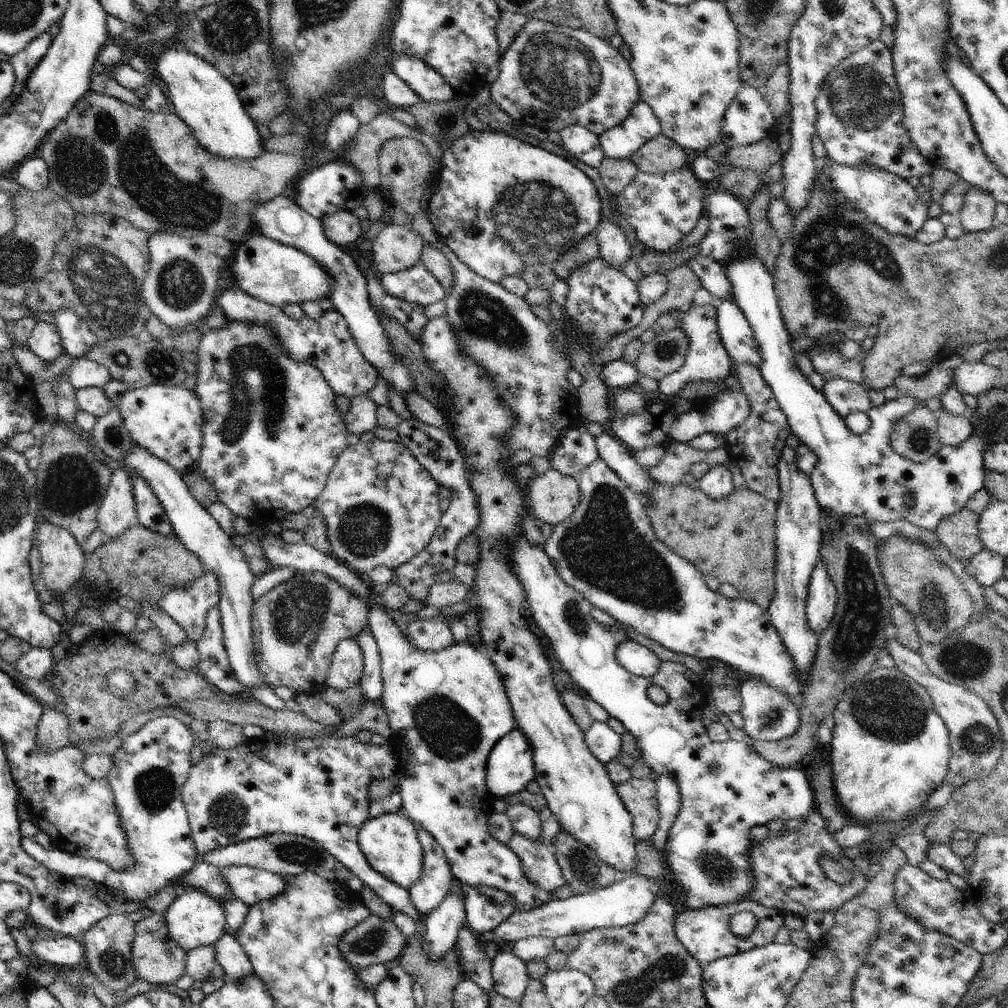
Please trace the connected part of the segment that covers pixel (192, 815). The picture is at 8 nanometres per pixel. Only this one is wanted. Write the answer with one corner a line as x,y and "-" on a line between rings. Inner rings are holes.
279,736
278,740
266,740
263,737
256,739
246,739
244,742
240,742
238,746
230,748
230,750
220,750
216,746
212,745
212,750
210,754
204,755
204,758
198,762
198,764
193,764
190,768
188,780
184,784
182,792
182,801
188,816
188,821
190,824
190,829
192,832
192,837
195,841
196,851
199,857
202,857
206,852
212,852
213,849
220,848
220,846
229,846
230,844
236,844
236,842
243,842
244,840
251,840
252,838
261,838
262,836
270,836
270,834
275,833
287,833
292,835
303,836
310,838
310,840
320,844
327,853
334,856
334,859
339,863
342,863
347,869
350,870
353,876
358,877
362,883
365,883
369,888
372,888
386,904
388,904
392,909
400,911
406,914
408,917
412,918
419,928
422,928
423,918
418,914
418,908
414,908
414,902
410,900
410,892
398,884
394,884
392,880
384,878
380,872
376,872
370,862
366,860
364,854
360,851
356,836
360,833
360,828
362,824
366,822
369,818
369,787
372,780
381,779
391,779
394,778
395,771
397,770
398,760
394,753
394,748
391,745
375,746
374,744
362,744
356,737
346,737
342,738
314,738
314,739
302,739
294,740
287,736

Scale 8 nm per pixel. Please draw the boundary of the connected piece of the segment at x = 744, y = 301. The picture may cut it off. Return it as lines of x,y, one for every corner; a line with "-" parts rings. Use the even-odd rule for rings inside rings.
750,240
750,248
744,248
744,254
734,256
732,262
726,264
726,276
732,284
733,302
742,310
756,342
758,342
758,352
762,356
759,372
764,382
770,386
774,398
778,402
780,409
786,414
790,432
800,440
800,445
808,446
816,456
816,467
810,476
812,489
821,513
828,513
828,522
834,522
834,518
844,518
860,516
873,522
898,522
898,520
908,520
910,524
924,528
924,530
935,531
938,524
952,516
958,514
965,508
966,502
970,500
976,492
983,489
984,475
986,469
983,464
983,453
986,448
986,440
994,434
992,424
980,424
973,426
973,434
958,447
944,445
943,448
930,458
926,463
914,463
899,456
890,447
890,434
900,418
909,414
916,407
916,400
912,396
906,396
895,400
886,401
878,408
871,408
868,415
870,418
869,432
854,435
845,424
834,408
830,406
826,396
820,390
816,390
806,379
805,374
796,364
796,353
790,346
791,336
782,320
778,300
773,288
773,277
762,260
756,254
754,242
-
906,496
914,498
914,504
906,504

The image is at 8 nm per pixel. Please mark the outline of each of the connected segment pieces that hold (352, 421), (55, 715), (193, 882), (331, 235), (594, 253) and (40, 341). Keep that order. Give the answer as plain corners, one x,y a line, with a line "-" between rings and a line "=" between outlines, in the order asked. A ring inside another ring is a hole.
368,394
356,396
351,400
350,408
344,414
344,422
346,422
346,428
348,428
350,435
358,434
358,436
361,436
375,430
377,423
375,417
376,407
376,402
=
45,706
37,727
38,752
56,752
60,748
69,746
70,732
66,714
54,707
=
201,859
183,877
184,886
188,886
189,889
202,890
213,898
224,901
232,896
224,876
220,876
220,868
211,866
=
338,210
336,214
322,218
321,222
324,235
335,246
348,246
356,242
362,233
361,220
354,212
=
591,233
578,244
576,249
568,250
561,260
556,260
552,267
557,278
567,282
578,266
584,266
600,256
600,244
596,240
596,234
=
38,322
28,338
27,348
45,360
56,360
64,351
62,338
55,324

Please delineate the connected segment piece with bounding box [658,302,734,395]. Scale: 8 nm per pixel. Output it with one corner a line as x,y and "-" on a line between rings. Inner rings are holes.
695,302
690,310
683,311
678,320
680,322
679,328
682,328
682,332
690,340
688,354
680,370
659,382
658,393
667,391
672,395
675,391
684,388
688,383
726,380
726,376
734,374
734,365
730,356
726,353
719,336
714,306

